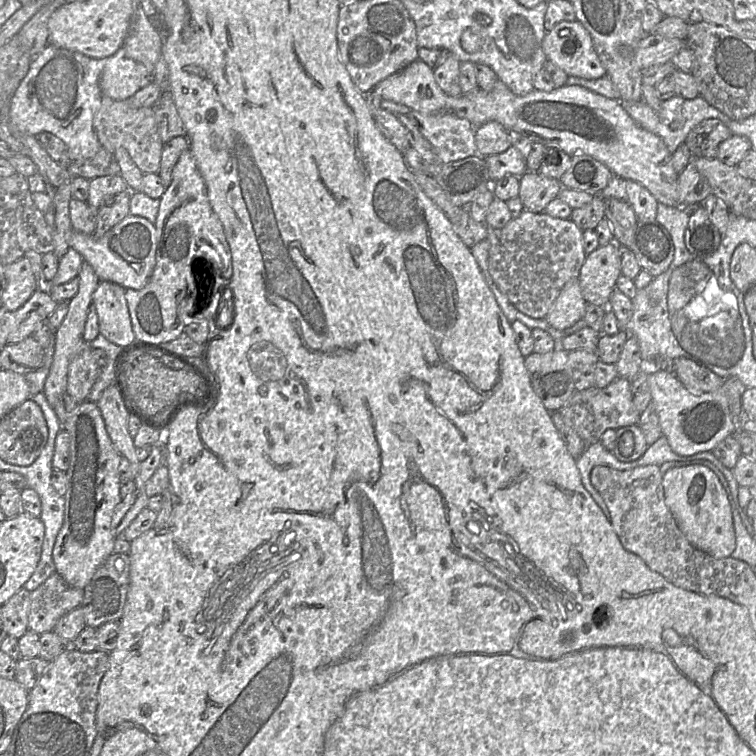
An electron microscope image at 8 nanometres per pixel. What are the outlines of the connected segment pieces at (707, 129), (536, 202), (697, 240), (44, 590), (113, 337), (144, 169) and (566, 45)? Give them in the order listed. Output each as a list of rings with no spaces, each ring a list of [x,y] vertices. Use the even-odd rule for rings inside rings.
[[[707,119],[699,123],[684,142],[693,156],[716,158],[719,145],[733,136],[732,131],[718,119]]]
[[[525,172],[519,177],[518,198],[524,211],[542,213],[545,207],[555,199],[563,189],[560,181],[542,176],[536,172]]]
[[[703,205],[689,212],[684,241],[692,254],[698,256],[710,255],[718,249],[721,240],[720,231],[710,220]]]
[[[56,571],[30,594],[29,630],[43,634],[54,629],[59,619],[79,607],[84,590],[70,586]]]
[[[101,281],[93,293],[92,306],[98,315],[99,332],[107,340],[121,347],[136,339],[125,288],[116,283]]]
[[[102,95],[101,106],[95,113],[93,126],[101,146],[107,151],[114,153],[123,147],[143,174],[159,172],[164,143],[160,139],[151,107],[131,108],[125,100],[114,100]]]
[[[577,20],[560,22],[547,31],[543,39],[543,50],[548,61],[568,76],[598,79],[606,75],[589,32]]]

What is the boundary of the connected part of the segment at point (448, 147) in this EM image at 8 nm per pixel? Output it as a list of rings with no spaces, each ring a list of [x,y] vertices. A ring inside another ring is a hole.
[[[411,110],[406,115],[416,123],[440,161],[449,163],[478,154],[476,128],[467,119],[447,112],[421,113]]]

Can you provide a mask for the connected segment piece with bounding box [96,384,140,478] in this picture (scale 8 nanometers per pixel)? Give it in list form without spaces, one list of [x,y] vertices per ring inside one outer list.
[[[114,384],[103,391],[96,404],[101,411],[107,432],[115,448],[121,456],[129,460],[136,478],[139,473],[140,461],[136,454],[133,437],[128,430],[129,414]]]

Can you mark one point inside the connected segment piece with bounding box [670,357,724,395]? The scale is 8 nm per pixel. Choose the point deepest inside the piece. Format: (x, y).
(696, 378)

